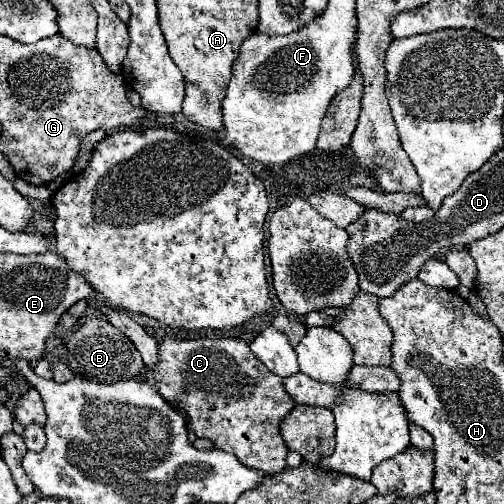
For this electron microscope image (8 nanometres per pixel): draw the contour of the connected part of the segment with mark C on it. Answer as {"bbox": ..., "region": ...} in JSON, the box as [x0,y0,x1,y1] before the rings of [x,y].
{"bbox":[144,338,294,474],"region":[[[198,338],[198,340],[164,340],[160,344],[160,364],[156,372],[146,370],[144,380],[156,384],[158,392],[168,400],[174,408],[184,408],[190,416],[192,430],[200,438],[210,438],[216,448],[232,452],[238,456],[242,464],[248,468],[258,468],[268,474],[282,472],[286,468],[286,444],[280,434],[282,420],[294,408],[292,398],[286,394],[282,378],[274,372],[268,372],[256,356],[252,356],[250,346],[240,338]]]}

